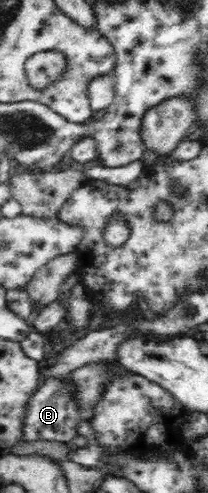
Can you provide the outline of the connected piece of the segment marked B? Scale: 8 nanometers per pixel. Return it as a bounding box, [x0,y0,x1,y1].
[24,379,79,443]

